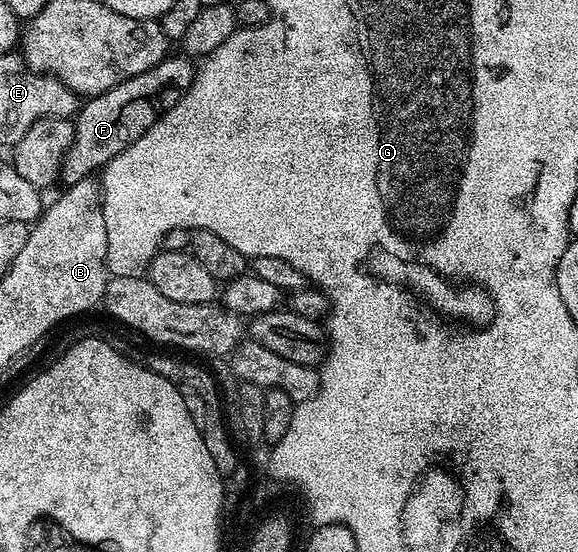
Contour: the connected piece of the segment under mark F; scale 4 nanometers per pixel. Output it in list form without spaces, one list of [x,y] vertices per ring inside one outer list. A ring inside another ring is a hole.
[[[178,53],[175,59],[167,57],[160,65],[108,89],[103,95],[87,98],[74,119],[74,140],[62,162],[61,182],[78,183],[101,172],[106,164],[139,139],[159,115],[167,115],[194,81],[196,67],[189,62],[193,63],[185,54]]]

